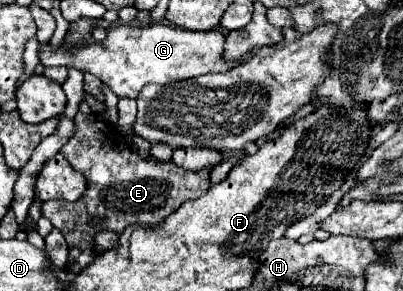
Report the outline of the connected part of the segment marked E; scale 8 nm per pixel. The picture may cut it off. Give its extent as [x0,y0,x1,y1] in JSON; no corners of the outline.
[40,112,210,274]

